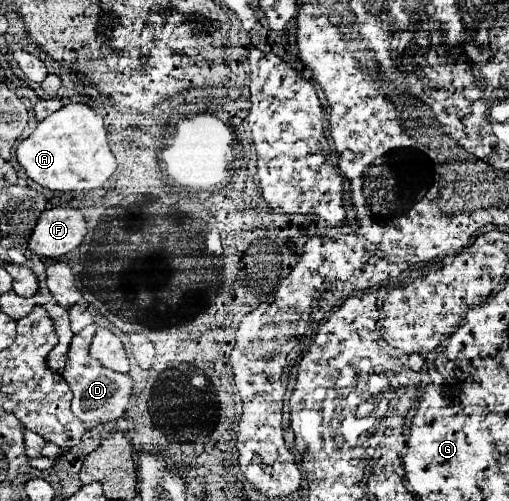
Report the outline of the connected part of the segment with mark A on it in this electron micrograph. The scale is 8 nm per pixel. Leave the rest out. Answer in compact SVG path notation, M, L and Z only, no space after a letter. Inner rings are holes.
M84 103L64 105L40 121L34 133L18 145L16 157L32 181L52 191L90 191L102 187L116 171L104 121Z

